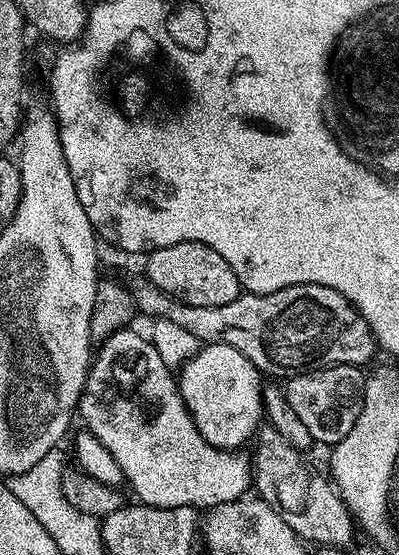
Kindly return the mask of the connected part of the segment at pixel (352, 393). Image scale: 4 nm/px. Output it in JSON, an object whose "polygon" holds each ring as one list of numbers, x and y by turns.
{"polygon":[[359,366,309,368,287,379,284,395,290,400,290,408,294,408,298,420,306,424,312,439,317,443,335,444,350,432,362,412,365,379,365,371]]}

